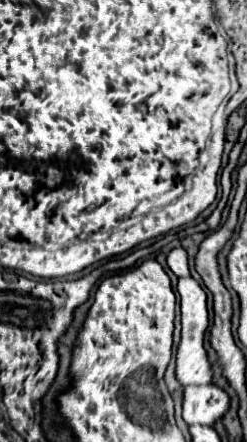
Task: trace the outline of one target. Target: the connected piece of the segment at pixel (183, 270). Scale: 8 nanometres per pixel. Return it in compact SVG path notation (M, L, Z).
M183 247L173 249L173 251L167 255L167 265L169 265L169 269L171 269L177 277L187 277L187 275L189 275L189 257L187 257L187 251L185 251Z

